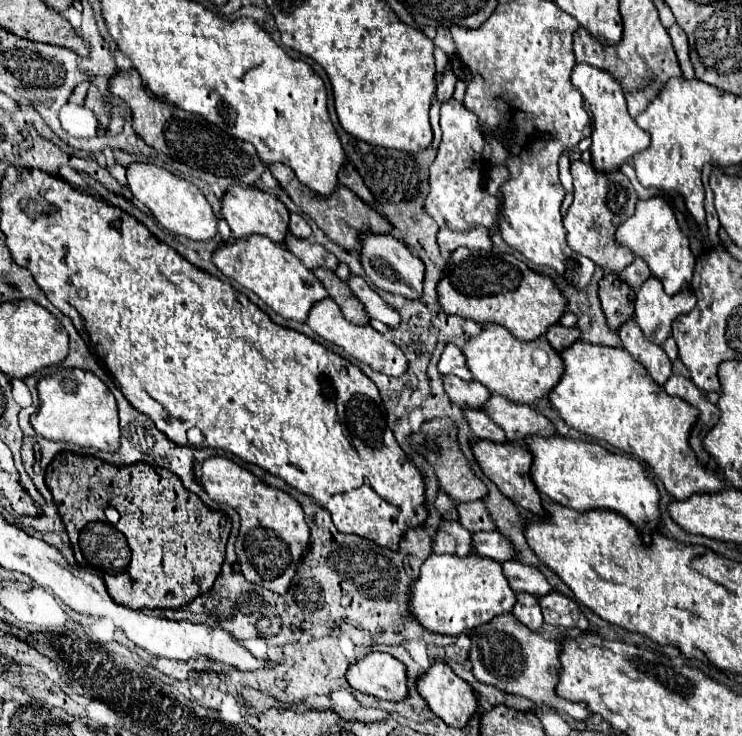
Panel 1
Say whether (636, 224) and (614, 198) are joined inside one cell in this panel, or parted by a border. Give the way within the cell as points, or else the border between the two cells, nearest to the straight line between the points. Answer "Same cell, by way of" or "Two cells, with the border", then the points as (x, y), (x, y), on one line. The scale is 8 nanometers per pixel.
Two cells, with the border (635, 257), (628, 246), (617, 245), (615, 233), (618, 226), (626, 218), (634, 214), (636, 204), (639, 201)

